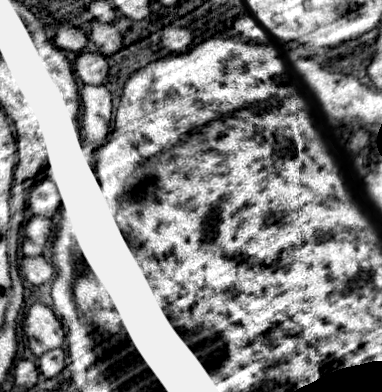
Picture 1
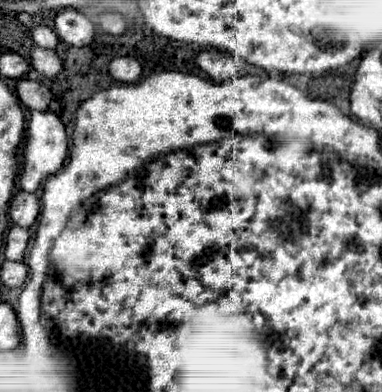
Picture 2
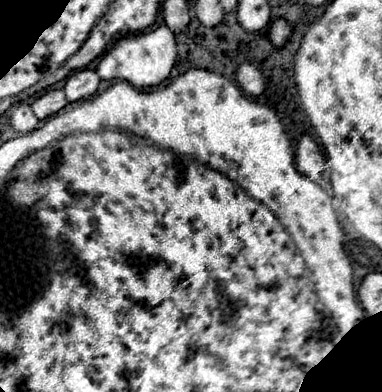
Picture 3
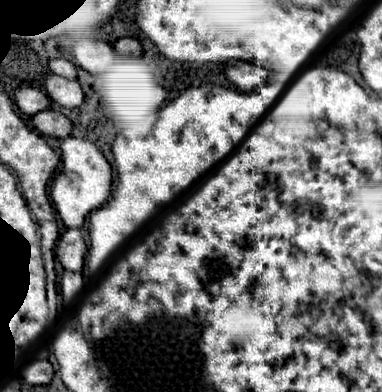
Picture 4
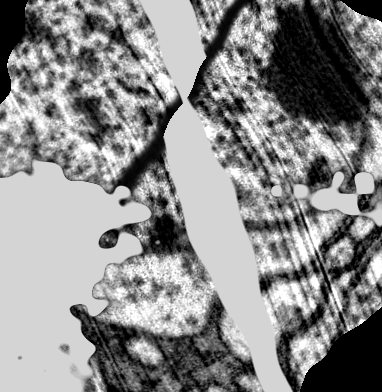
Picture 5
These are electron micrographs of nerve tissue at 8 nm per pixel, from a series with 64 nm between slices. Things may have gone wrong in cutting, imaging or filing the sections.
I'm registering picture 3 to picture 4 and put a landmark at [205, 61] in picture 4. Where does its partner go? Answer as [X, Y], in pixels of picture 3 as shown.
[304, 111]

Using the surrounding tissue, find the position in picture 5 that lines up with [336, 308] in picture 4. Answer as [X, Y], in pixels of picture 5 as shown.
[135, 53]

